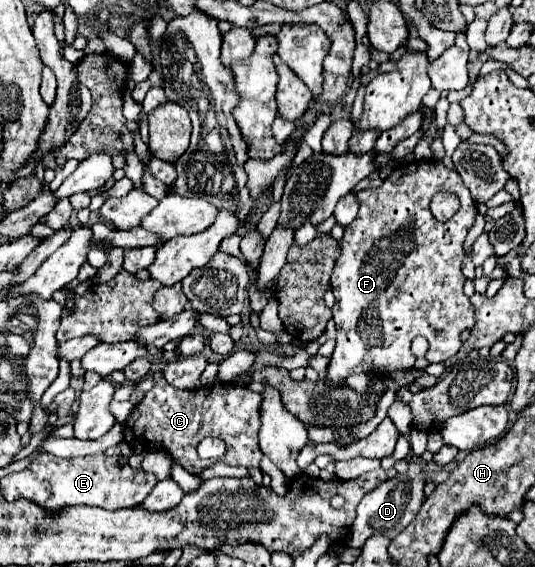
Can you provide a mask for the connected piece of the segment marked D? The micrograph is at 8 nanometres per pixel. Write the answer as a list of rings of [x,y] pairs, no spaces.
[[[411,463],[407,475],[397,475],[393,479],[387,479],[373,491],[369,491],[357,507],[357,517],[353,521],[347,545],[363,547],[363,543],[375,533],[387,535],[389,539],[397,537],[415,519],[415,515],[423,503],[423,487],[425,487],[425,481],[421,477],[421,469],[415,463]]]

